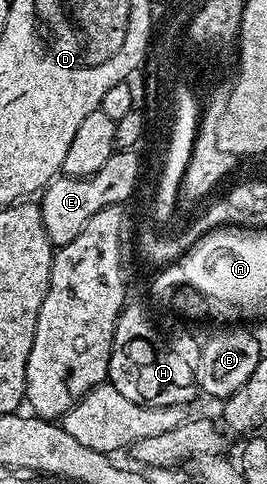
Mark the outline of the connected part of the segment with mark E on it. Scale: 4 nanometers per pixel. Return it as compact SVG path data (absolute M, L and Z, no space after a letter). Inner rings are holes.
M116 151L105 163L105 167L101 167L101 171L97 171L91 177L68 177L60 175L42 190L41 198L38 202L41 211L41 219L45 223L45 231L47 238L51 240L52 246L58 247L69 243L73 239L77 239L77 235L81 235L81 231L85 227L85 223L89 223L89 219L93 219L93 215L97 215L97 211L101 211L110 205L122 206L123 201L127 201L135 193L135 188L139 185L139 157L135 151Z

